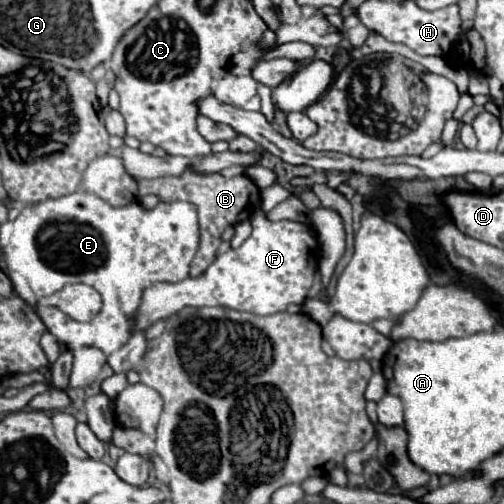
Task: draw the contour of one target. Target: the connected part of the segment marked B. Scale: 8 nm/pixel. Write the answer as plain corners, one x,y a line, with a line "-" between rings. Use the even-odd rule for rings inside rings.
186,168
180,176
166,176
166,178
156,178
156,180
140,180
138,186
140,196
144,194
154,194
158,196
160,202
190,202
198,210
198,224
200,224
200,246
198,252
190,264
190,276
196,278
200,276
210,262
216,258
216,248
222,242
220,236
226,226
236,224
242,214
244,218
250,218
254,212
260,210
260,188
246,176
232,176
224,178
220,174
200,174
194,168

